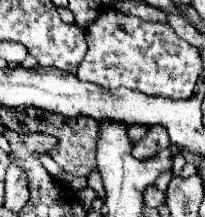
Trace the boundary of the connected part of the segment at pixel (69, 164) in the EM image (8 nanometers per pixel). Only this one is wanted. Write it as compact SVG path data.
M77 117L75 123L59 123L45 127L47 133L61 137L67 135L69 143L59 145L57 151L53 151L53 159L71 175L87 177L95 169L95 143L97 143L97 131L99 125L91 117Z

